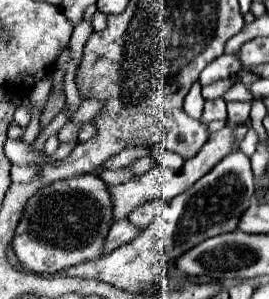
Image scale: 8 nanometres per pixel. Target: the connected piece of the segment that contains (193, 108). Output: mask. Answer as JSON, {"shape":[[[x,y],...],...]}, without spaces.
{"shape":[[[195,82],[189,90],[189,94],[185,96],[185,112],[191,116],[191,118],[201,118],[203,114],[203,96],[201,96],[201,86],[199,82]]]}

